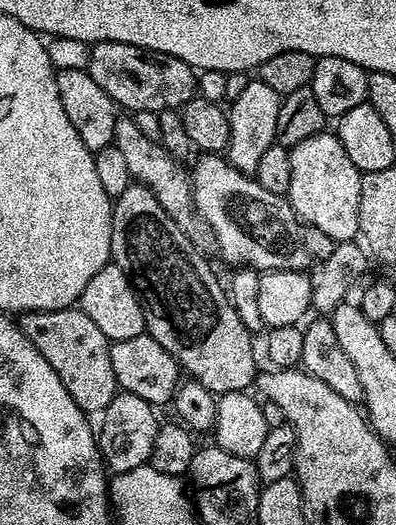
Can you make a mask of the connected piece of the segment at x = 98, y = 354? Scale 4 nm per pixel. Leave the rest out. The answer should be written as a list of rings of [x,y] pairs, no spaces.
[[[79,308],[67,310],[40,310],[20,315],[23,336],[39,348],[43,360],[55,368],[55,376],[63,380],[63,388],[71,392],[71,400],[79,404],[86,415],[97,416],[119,392],[115,371],[111,368],[111,343],[103,331]]]

